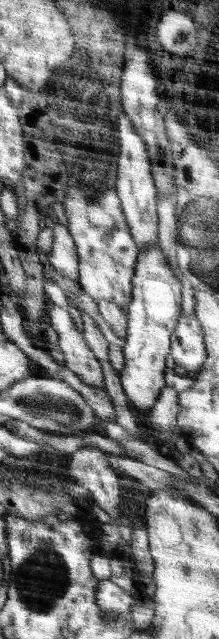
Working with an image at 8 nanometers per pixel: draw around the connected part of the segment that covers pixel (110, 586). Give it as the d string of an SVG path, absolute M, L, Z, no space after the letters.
M110 579L100 581L99 592L96 594L96 602L105 615L131 615L131 607L136 601L128 591L115 585Z

